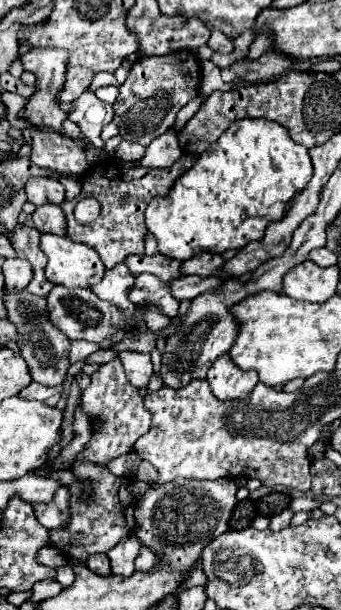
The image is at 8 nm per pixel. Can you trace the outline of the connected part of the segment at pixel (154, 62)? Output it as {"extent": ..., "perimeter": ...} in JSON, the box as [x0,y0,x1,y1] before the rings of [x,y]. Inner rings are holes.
{"extent":[115,50,201,146],"perimeter":[[[179,50],[165,56],[151,56],[151,60],[139,60],[125,84],[121,84],[119,100],[115,102],[117,126],[121,126],[121,138],[149,146],[157,136],[165,134],[175,122],[175,114],[197,96],[201,84],[201,60],[195,52]],[[153,116],[153,120],[149,118]]]}

